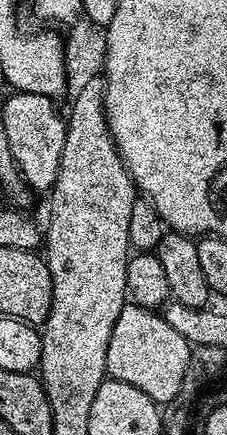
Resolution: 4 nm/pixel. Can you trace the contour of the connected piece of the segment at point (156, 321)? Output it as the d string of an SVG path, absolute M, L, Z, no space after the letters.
M127 305L120 317L116 317L116 325L108 341L106 374L128 385L136 385L136 389L140 389L140 393L148 393L154 403L165 405L180 393L191 350L192 344L176 333L176 329L172 329L157 310Z

